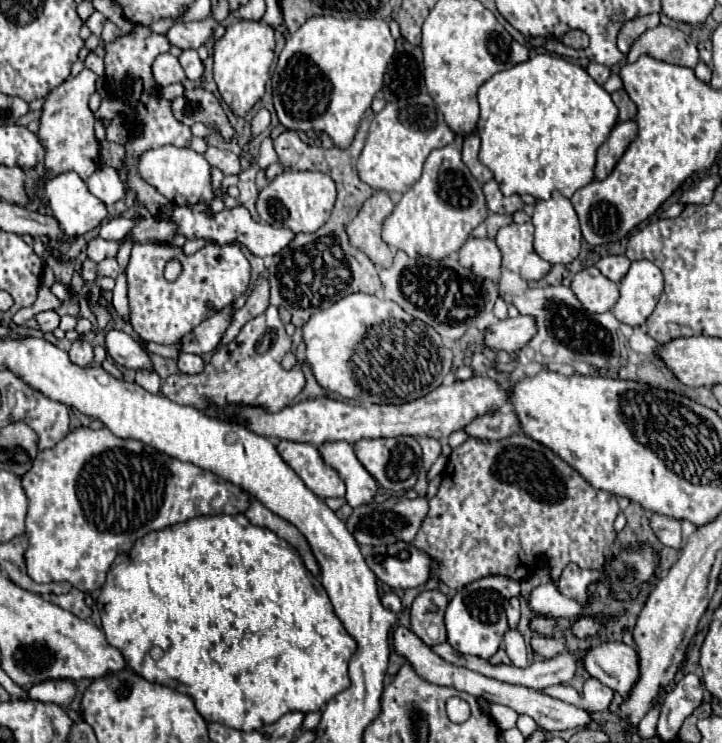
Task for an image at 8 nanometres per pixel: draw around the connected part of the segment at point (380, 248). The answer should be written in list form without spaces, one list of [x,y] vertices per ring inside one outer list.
[[[378,191],[374,197],[366,201],[366,205],[360,209],[360,213],[352,219],[352,223],[346,227],[348,239],[352,247],[362,249],[370,261],[378,267],[390,267],[392,265],[392,251],[382,241],[380,231],[384,219],[392,213],[394,205],[386,191]]]

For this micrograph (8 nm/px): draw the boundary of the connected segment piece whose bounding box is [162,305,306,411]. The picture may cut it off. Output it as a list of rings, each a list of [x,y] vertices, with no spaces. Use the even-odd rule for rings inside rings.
[[[268,305],[268,309],[248,321],[238,337],[222,345],[210,359],[210,363],[204,367],[198,375],[170,375],[164,381],[162,393],[180,405],[190,405],[196,409],[202,409],[202,405],[208,405],[214,401],[216,405],[226,403],[246,403],[246,405],[266,405],[270,411],[278,411],[286,405],[290,405],[296,395],[304,389],[306,377],[300,369],[300,365],[294,365],[290,371],[284,371],[282,359],[286,353],[292,351],[292,337],[286,333],[284,323],[280,321],[278,309],[274,305]]]

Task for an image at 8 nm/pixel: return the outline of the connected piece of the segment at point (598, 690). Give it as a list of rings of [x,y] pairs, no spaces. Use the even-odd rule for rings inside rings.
[[[588,679],[584,683],[584,699],[580,701],[578,707],[582,707],[584,711],[590,711],[590,713],[602,713],[610,707],[612,703],[612,697],[614,697],[614,691],[606,685],[602,685],[598,679]]]

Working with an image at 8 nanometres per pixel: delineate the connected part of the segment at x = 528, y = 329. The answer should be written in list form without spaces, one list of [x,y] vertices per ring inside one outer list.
[[[518,315],[514,319],[502,319],[492,325],[492,331],[486,333],[486,345],[496,351],[520,351],[536,335],[536,317]]]

